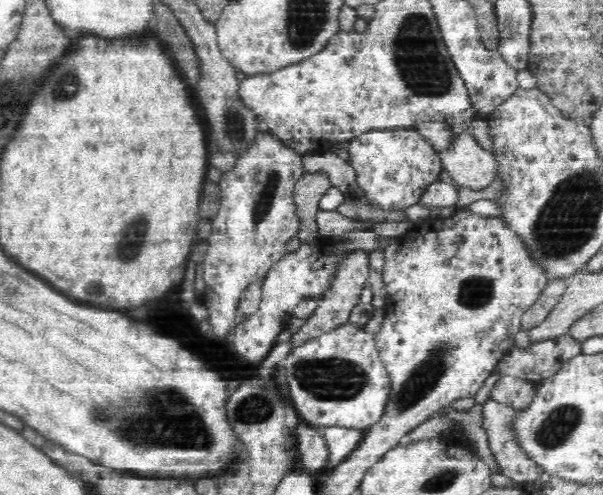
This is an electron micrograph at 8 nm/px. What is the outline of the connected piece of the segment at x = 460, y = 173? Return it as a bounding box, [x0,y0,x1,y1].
[436,129,497,190]

